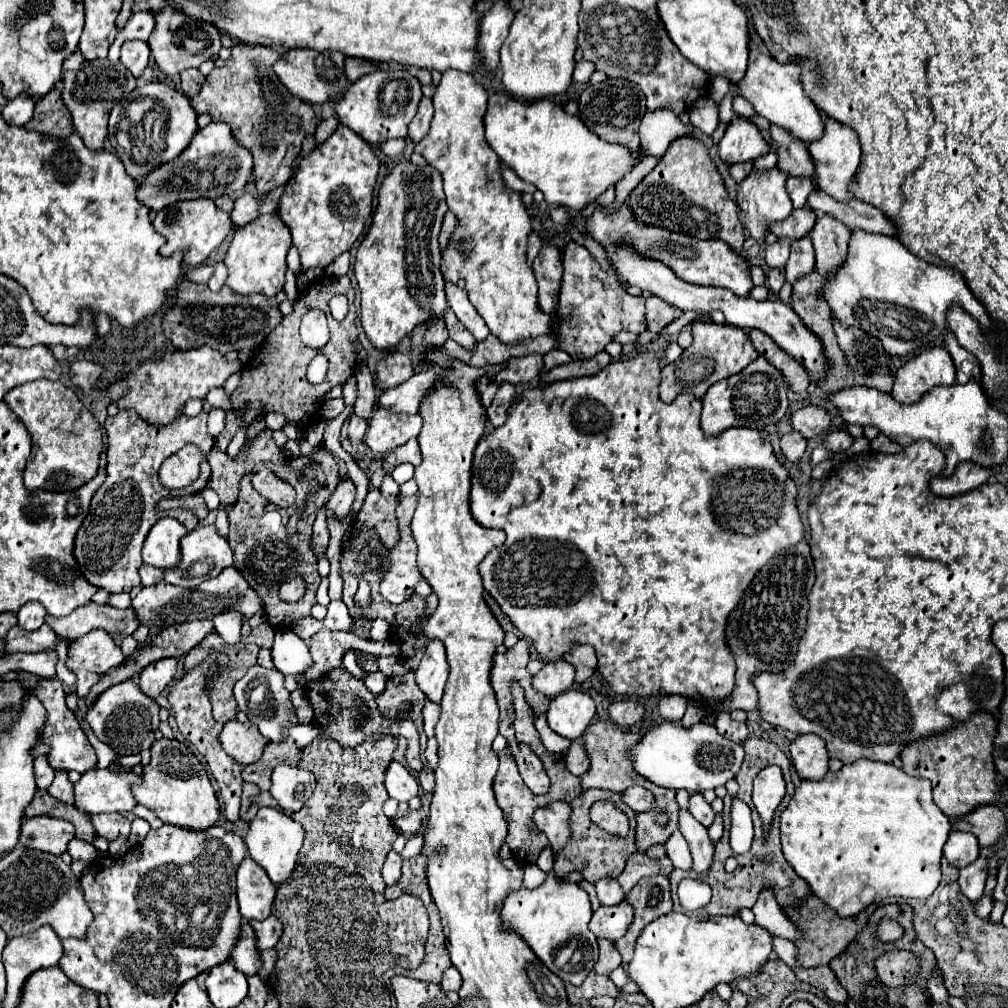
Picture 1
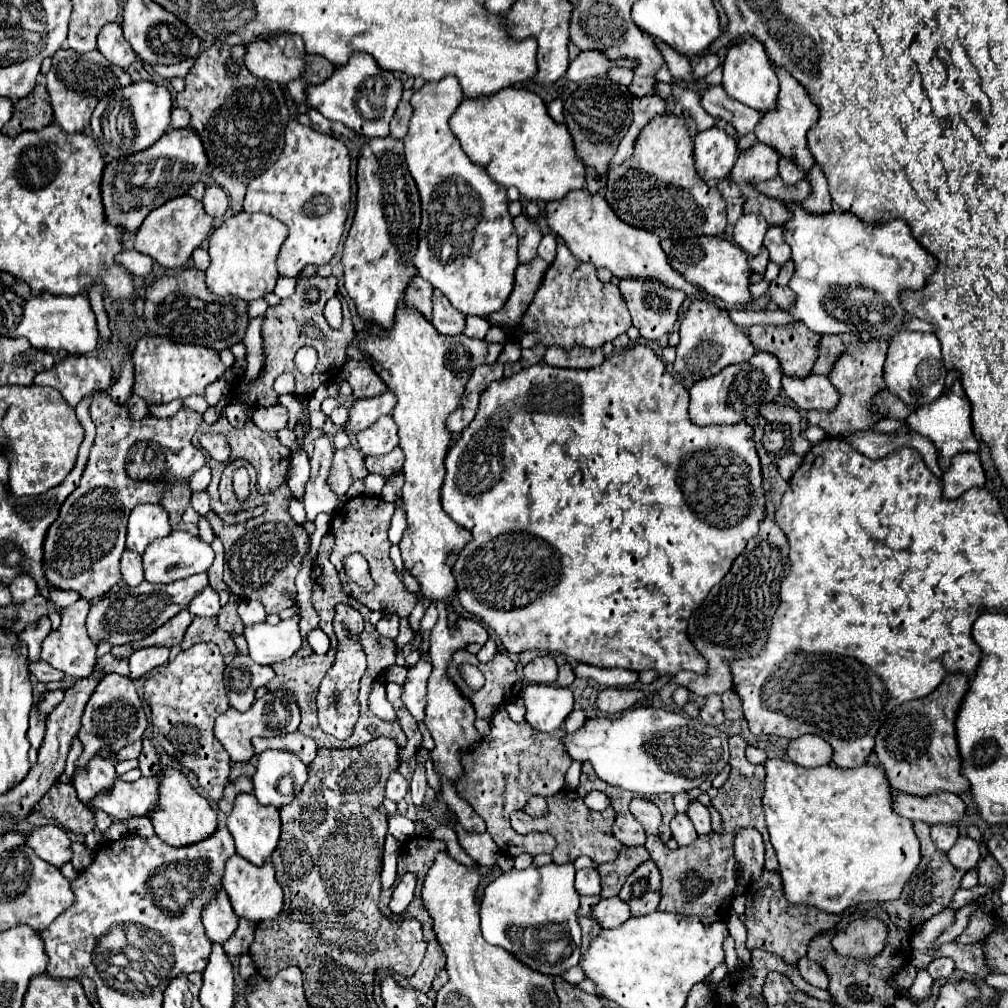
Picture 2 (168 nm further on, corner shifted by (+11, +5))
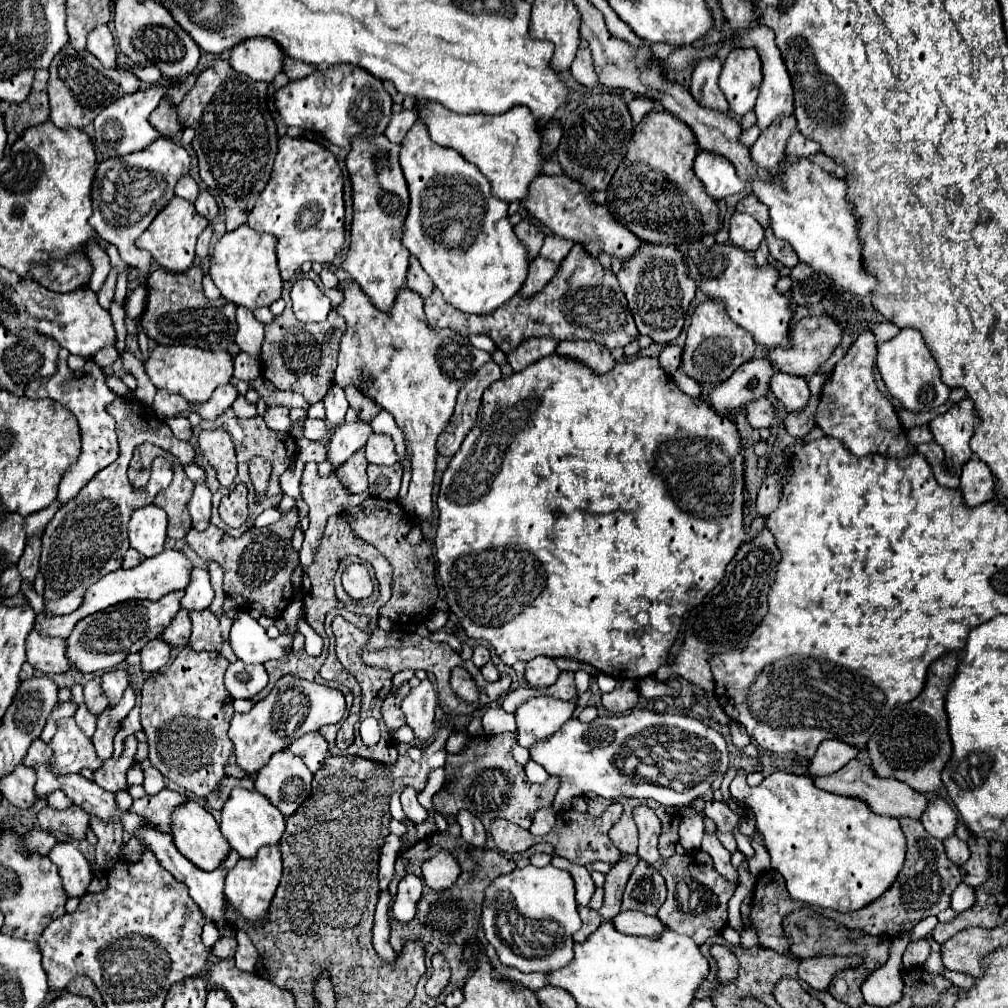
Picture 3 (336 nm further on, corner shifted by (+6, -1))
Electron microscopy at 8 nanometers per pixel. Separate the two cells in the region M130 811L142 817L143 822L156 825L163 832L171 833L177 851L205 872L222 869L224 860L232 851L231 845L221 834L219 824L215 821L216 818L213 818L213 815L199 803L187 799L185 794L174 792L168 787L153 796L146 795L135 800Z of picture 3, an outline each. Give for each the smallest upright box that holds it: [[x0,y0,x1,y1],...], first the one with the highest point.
[[130,788,187,833],[171,799,232,872]]

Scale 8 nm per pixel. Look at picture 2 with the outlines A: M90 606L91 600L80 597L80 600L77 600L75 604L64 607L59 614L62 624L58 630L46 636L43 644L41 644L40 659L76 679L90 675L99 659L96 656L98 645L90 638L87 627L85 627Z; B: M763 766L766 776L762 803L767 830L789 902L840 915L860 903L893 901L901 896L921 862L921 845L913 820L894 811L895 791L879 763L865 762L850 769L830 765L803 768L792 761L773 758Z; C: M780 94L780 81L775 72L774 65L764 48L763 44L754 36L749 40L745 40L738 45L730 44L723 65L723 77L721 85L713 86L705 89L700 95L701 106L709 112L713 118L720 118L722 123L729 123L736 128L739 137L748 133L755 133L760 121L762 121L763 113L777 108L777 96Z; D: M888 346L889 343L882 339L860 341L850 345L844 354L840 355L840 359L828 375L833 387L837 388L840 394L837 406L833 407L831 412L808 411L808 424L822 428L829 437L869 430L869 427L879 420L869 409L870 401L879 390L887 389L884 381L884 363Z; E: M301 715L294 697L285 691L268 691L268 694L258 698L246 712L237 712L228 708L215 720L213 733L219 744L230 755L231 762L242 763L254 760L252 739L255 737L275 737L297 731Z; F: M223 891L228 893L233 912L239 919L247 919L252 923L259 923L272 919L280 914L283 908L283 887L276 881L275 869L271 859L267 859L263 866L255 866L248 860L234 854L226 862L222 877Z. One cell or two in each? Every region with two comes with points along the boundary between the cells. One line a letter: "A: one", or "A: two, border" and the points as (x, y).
A: one
B: one
C: two, border (721, 85), (721, 88), (732, 99), (755, 108), (762, 113)
D: one
E: one
F: one

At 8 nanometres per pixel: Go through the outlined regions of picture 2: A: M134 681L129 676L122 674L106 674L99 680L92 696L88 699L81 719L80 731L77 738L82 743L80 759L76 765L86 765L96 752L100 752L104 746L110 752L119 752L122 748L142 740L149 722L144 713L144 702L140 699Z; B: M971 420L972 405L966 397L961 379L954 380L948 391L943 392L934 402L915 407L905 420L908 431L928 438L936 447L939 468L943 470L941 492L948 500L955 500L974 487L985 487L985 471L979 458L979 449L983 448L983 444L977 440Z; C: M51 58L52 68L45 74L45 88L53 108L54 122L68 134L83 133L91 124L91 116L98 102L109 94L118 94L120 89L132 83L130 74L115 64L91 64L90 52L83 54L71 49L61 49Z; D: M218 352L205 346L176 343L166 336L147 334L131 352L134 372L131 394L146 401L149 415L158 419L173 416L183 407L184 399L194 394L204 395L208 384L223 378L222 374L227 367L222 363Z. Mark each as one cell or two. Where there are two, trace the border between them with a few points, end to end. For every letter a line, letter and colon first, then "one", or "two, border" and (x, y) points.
A: one
B: two, border (978, 453), (957, 453), (951, 459), (945, 471)
C: one
D: two, border (183, 399), (175, 398), (167, 402), (149, 405)

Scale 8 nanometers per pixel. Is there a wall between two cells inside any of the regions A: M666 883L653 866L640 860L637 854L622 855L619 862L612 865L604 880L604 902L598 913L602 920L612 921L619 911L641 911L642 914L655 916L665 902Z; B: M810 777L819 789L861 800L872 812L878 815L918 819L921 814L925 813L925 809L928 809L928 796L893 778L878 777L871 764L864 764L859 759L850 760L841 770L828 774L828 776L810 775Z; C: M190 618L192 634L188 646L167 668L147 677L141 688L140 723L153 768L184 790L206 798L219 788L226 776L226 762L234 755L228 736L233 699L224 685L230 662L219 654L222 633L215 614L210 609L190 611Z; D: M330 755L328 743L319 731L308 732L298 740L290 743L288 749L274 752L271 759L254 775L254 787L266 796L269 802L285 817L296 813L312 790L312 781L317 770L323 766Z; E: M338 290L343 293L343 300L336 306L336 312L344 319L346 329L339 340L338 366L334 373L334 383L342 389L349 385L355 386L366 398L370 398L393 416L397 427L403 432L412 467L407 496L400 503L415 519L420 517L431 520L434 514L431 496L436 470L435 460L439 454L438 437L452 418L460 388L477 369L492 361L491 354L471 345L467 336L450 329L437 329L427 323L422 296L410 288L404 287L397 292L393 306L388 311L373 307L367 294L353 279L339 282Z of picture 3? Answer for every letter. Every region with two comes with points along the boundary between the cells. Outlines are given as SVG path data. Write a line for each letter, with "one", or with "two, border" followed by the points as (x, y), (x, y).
A: two, border (639, 858), (623, 888), (620, 910)
B: one
C: two, border (188, 645), (195, 650), (213, 650), (218, 652)
D: two, border (288, 749), (302, 760), (313, 775)
E: one

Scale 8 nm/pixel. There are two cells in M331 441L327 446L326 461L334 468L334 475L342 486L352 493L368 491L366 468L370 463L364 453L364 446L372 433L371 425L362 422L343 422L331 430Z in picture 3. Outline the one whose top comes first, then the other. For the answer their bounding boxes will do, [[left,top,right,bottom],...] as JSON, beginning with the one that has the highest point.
[[326,422,372,469],[334,449,370,493]]

